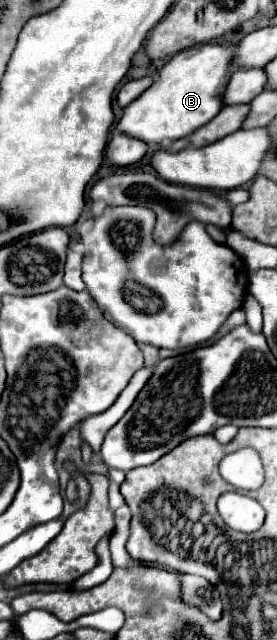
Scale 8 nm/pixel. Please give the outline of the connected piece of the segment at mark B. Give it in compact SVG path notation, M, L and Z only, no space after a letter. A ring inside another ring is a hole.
M204 43L176 53L160 69L156 81L124 109L120 121L116 123L116 133L140 139L152 147L162 145L166 139L176 141L192 135L222 107L220 95L232 75L232 53L234 45L220 43Z

